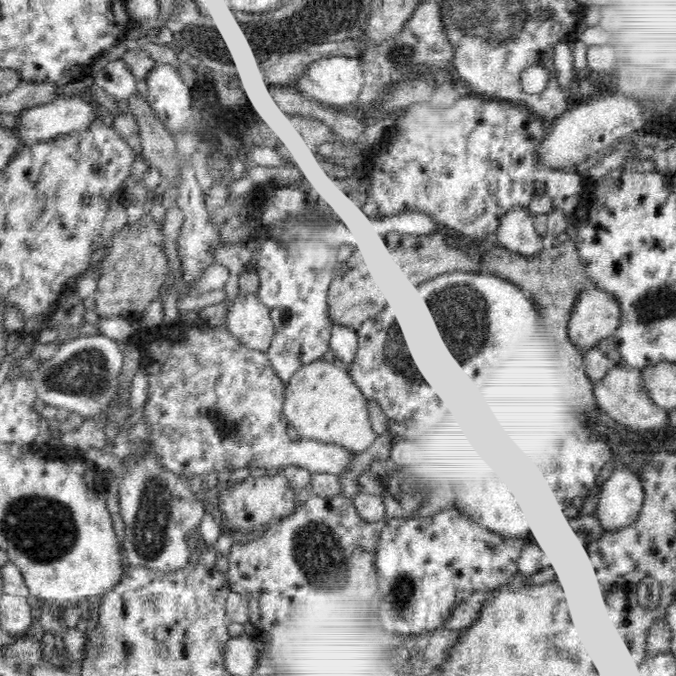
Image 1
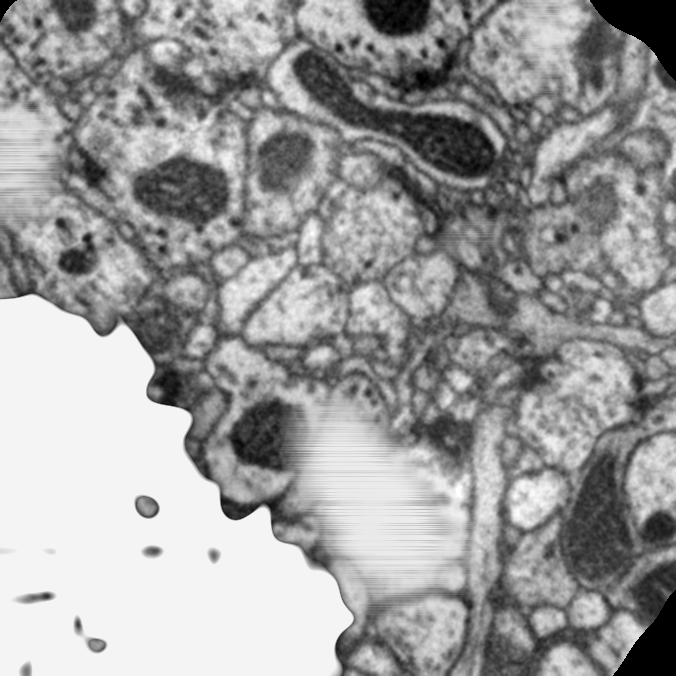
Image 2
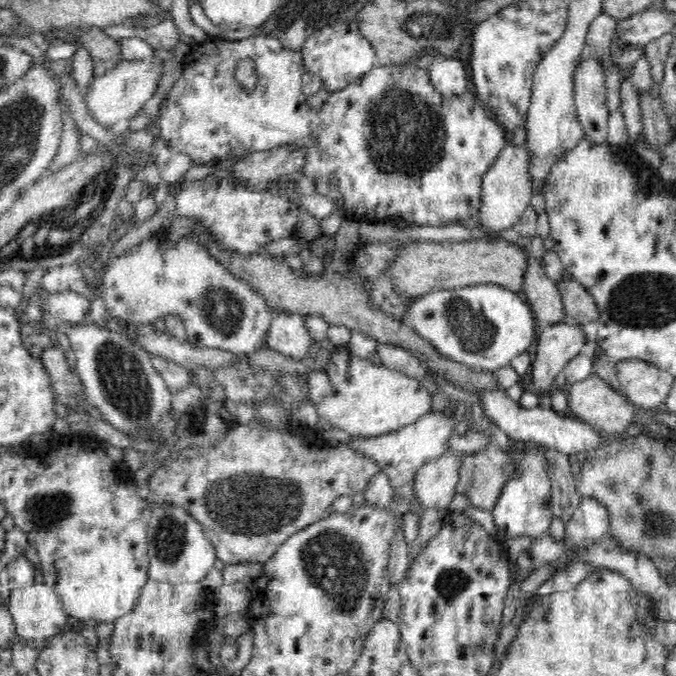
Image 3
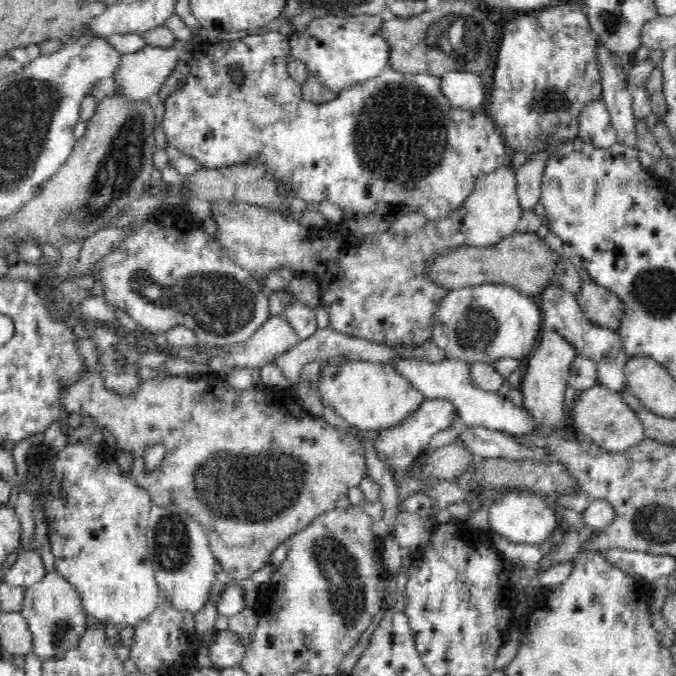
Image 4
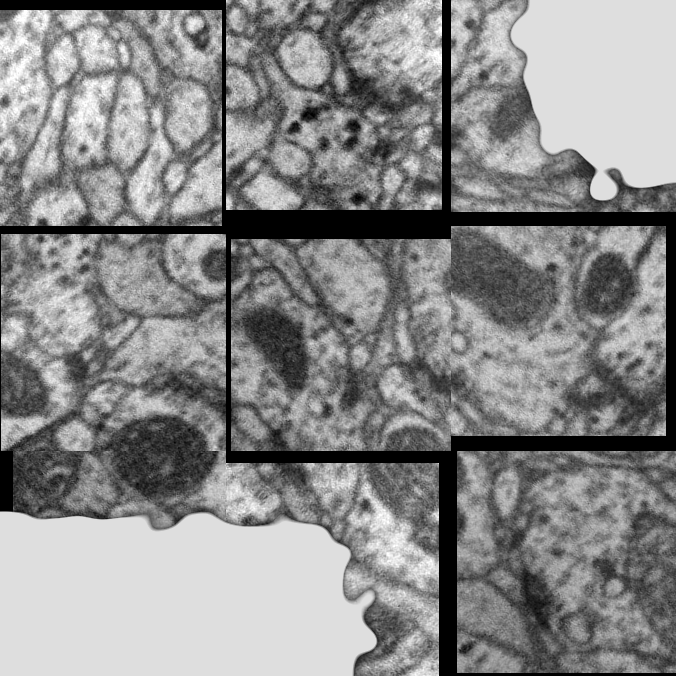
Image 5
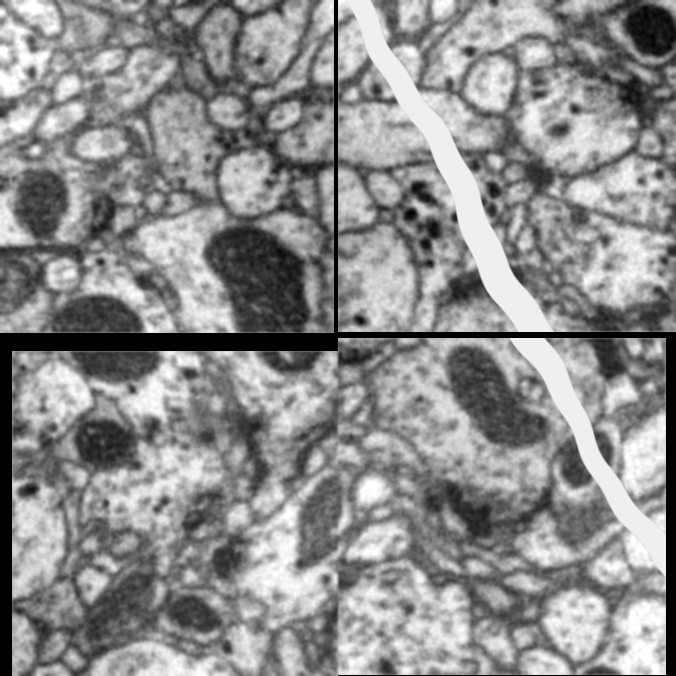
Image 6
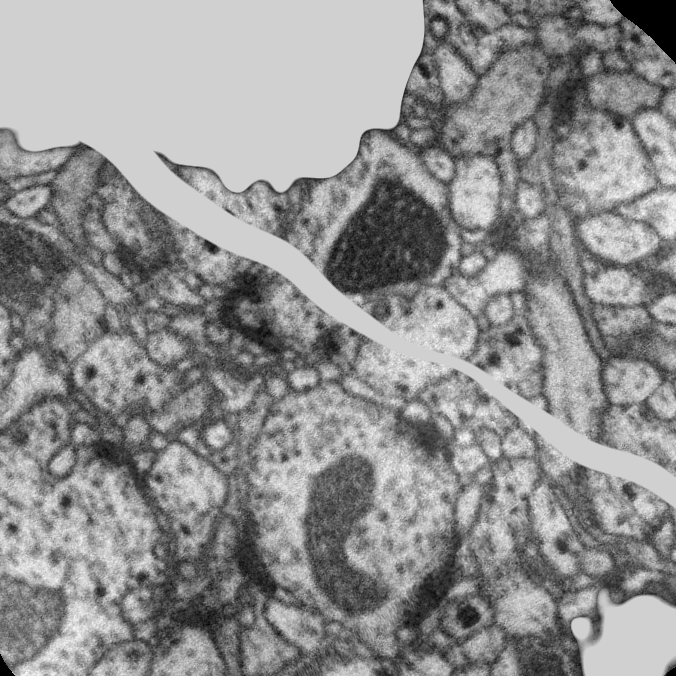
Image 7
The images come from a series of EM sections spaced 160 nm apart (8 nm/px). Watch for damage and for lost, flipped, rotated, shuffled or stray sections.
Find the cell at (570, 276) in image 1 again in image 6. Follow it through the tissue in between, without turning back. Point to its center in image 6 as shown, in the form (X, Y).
(217, 33)

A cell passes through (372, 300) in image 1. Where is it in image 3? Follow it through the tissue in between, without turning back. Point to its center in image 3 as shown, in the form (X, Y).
(425, 266)

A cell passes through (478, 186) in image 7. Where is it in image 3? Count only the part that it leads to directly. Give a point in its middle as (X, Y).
(485, 327)

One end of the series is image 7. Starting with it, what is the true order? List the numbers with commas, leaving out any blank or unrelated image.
7, 6, 5, 4, 3, 2, 1

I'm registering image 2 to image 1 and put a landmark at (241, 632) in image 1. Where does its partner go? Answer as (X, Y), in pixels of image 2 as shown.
(185, 77)

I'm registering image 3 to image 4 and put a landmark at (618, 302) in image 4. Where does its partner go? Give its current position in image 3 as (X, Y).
(610, 304)

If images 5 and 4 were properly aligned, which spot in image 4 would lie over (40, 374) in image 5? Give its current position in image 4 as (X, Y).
(544, 126)

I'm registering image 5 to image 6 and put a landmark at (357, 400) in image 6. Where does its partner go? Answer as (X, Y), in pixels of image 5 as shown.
(394, 376)

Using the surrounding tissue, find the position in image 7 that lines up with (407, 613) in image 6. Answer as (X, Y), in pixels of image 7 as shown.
(121, 540)

